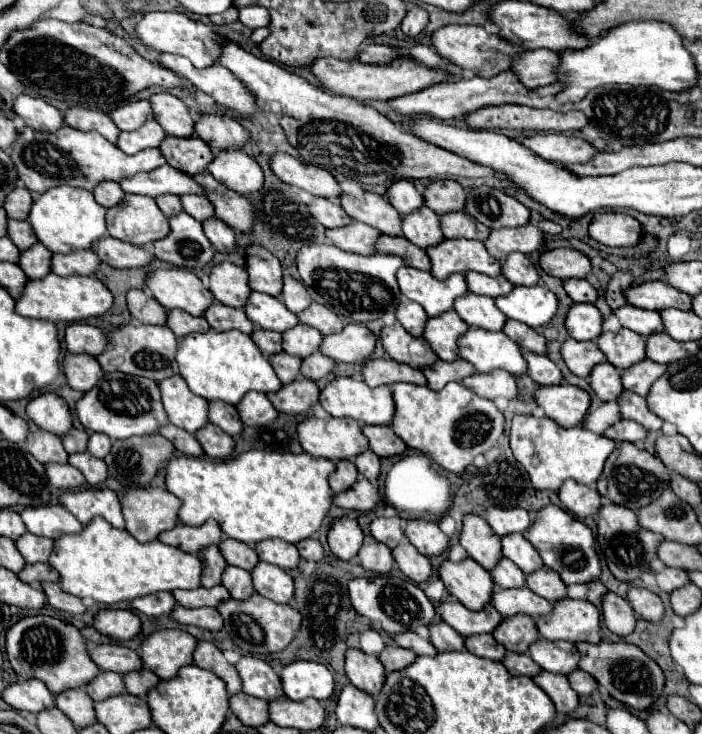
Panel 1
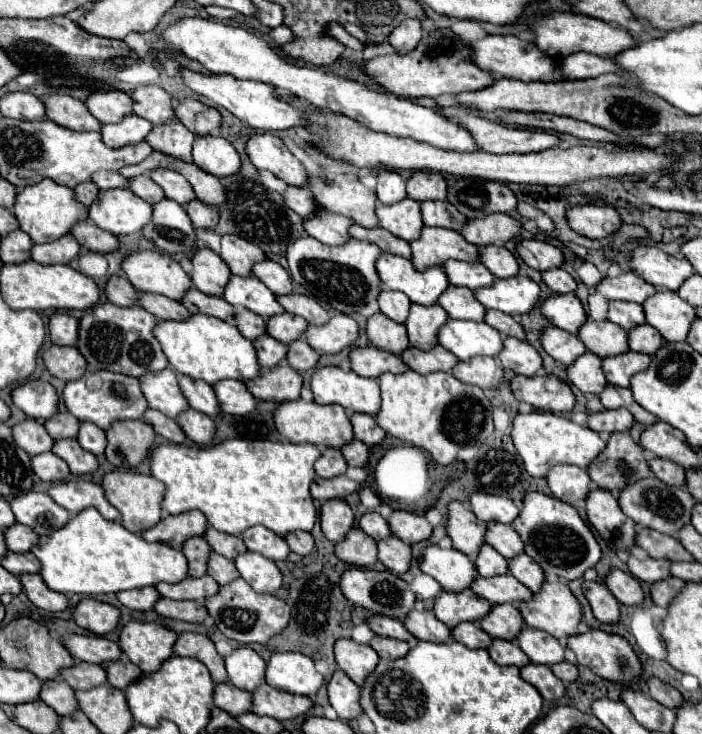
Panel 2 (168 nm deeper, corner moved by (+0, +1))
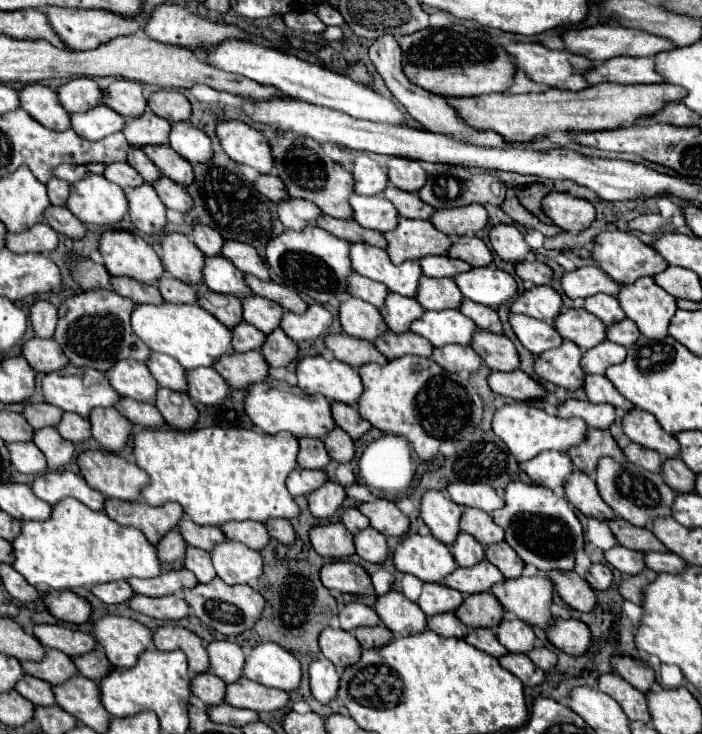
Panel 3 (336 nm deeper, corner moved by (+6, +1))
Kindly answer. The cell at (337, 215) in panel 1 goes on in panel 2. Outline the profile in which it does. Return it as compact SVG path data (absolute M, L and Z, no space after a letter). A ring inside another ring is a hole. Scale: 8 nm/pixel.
M287 186L283 192L283 200L287 206L291 206L293 212L297 212L301 218L311 214L311 208L317 210L315 200L311 198L311 192L307 188L297 188L297 186Z

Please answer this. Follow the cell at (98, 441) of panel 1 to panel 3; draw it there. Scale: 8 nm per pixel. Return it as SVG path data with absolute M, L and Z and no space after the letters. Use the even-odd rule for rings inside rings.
M65 412L59 426L57 426L59 434L69 440L69 442L85 442L91 438L91 426L89 420L81 418L79 414L69 414Z

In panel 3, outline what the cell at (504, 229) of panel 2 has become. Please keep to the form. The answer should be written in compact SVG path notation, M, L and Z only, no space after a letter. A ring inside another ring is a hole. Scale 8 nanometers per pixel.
M471 204L463 208L451 208L451 210L437 210L431 218L433 226L447 234L451 240L465 236L465 234L475 234L489 224L489 214L481 204Z

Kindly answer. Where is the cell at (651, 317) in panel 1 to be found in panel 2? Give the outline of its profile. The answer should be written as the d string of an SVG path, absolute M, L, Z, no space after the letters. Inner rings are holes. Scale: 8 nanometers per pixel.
M609 300L607 320L619 324L623 330L631 330L631 326L645 324L643 308L635 302L623 302L623 300Z

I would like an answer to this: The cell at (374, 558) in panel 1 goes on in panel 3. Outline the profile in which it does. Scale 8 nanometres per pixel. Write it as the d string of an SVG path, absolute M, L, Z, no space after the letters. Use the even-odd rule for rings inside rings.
M341 522L317 526L309 532L309 538L311 538L315 552L325 558L343 560L343 558L355 554L353 534L349 534L349 530L345 530L345 526Z

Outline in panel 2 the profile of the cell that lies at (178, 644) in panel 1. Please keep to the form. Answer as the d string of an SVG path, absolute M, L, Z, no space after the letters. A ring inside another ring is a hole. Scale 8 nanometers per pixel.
M127 622L119 632L119 648L143 674L157 670L171 654L177 634L161 624Z

